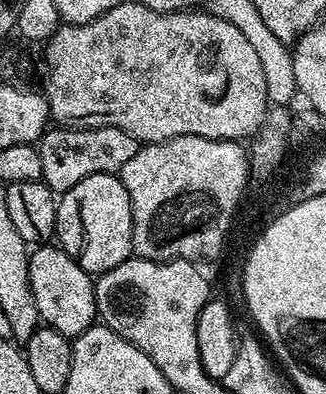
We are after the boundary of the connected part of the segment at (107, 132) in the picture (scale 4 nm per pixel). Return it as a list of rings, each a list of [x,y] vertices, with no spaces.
[[[91,125],[90,127],[51,127],[37,142],[41,159],[42,180],[55,194],[68,193],[81,179],[98,173],[118,174],[137,155],[140,142],[133,135],[113,125]]]

